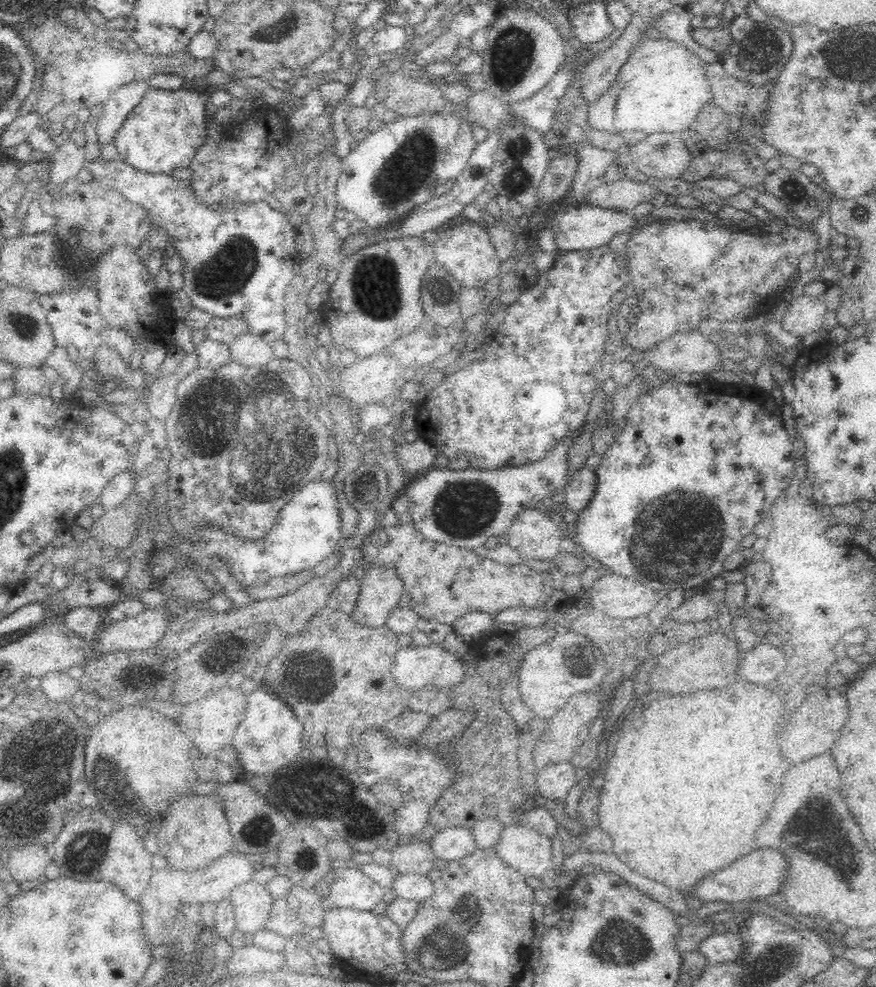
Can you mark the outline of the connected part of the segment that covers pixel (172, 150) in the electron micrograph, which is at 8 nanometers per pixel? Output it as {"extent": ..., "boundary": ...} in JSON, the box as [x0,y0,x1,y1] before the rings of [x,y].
{"extent":[113,87,215,174],"boundary":[[[150,87],[142,100],[130,111],[113,143],[118,149],[118,156],[134,169],[148,174],[176,174],[179,168],[188,169],[188,165],[198,147],[208,138],[208,124],[215,122],[215,114],[210,105],[209,95],[198,90],[182,88],[166,90]]]}

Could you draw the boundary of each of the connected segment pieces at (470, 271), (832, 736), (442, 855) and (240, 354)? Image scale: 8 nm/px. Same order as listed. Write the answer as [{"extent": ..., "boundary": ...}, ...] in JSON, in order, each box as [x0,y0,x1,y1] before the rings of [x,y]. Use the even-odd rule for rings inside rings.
[{"extent":[432,219,504,287],"boundary":[[[462,219],[440,229],[432,239],[435,264],[444,267],[462,283],[462,286],[484,287],[485,282],[503,271],[504,264],[499,259],[494,246],[492,246],[490,235],[486,231],[486,223],[482,224]]]},{"extent":[780,688,848,764],"boundary":[[[826,688],[826,690],[820,690],[812,696],[808,696],[786,724],[784,740],[780,742],[780,750],[782,750],[784,758],[788,758],[792,764],[800,764],[804,760],[810,760],[814,756],[828,752],[832,748],[834,740],[838,738],[840,728],[846,724],[846,718],[848,718],[846,696],[840,694],[838,690]]]},{"extent":[428,824,479,865],"boundary":[[[460,824],[440,826],[440,830],[437,834],[431,836],[431,841],[428,844],[434,851],[436,862],[439,865],[466,858],[479,849],[470,826]]]},{"extent":[230,331,275,367],"boundary":[[[247,331],[238,335],[230,344],[232,361],[244,367],[264,367],[275,359],[273,348],[262,335]]]}]

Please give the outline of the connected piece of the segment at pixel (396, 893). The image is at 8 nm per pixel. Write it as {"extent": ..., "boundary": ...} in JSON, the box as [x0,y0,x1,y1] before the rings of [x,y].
{"extent":[388,874,434,903],"boundary":[[[399,874],[388,894],[390,897],[399,897],[406,900],[416,900],[418,903],[427,900],[434,892],[434,875]]]}

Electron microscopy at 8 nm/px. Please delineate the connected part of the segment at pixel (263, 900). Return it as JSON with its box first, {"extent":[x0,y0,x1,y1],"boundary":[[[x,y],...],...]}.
{"extent":[231,880,274,933],"boundary":[[[251,880],[236,886],[231,895],[238,930],[257,933],[265,928],[274,904],[274,898],[266,886]]]}

